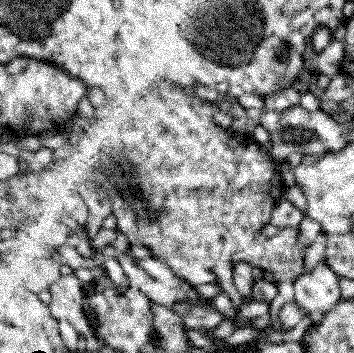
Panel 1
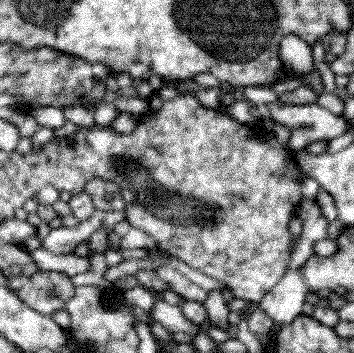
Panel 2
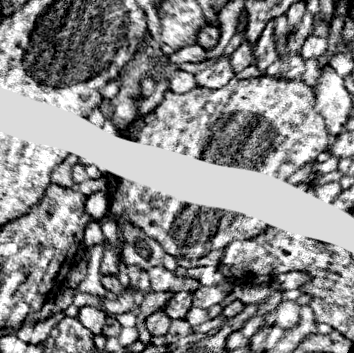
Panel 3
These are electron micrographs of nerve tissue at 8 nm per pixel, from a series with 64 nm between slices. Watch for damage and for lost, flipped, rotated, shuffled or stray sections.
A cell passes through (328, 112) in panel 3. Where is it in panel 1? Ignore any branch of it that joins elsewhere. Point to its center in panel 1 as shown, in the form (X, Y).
(321, 290)

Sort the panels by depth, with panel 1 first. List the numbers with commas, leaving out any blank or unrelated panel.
1, 2, 3

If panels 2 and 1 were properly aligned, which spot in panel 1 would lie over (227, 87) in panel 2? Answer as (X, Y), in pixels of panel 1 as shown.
(223, 97)

